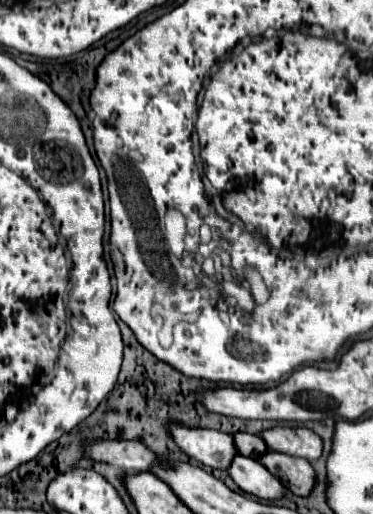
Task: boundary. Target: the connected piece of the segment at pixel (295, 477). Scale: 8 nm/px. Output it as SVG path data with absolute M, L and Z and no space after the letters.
M266 451L260 457L260 463L266 465L266 469L282 481L282 485L292 491L294 495L306 497L312 491L314 485L314 469L306 459L290 457L276 451Z

